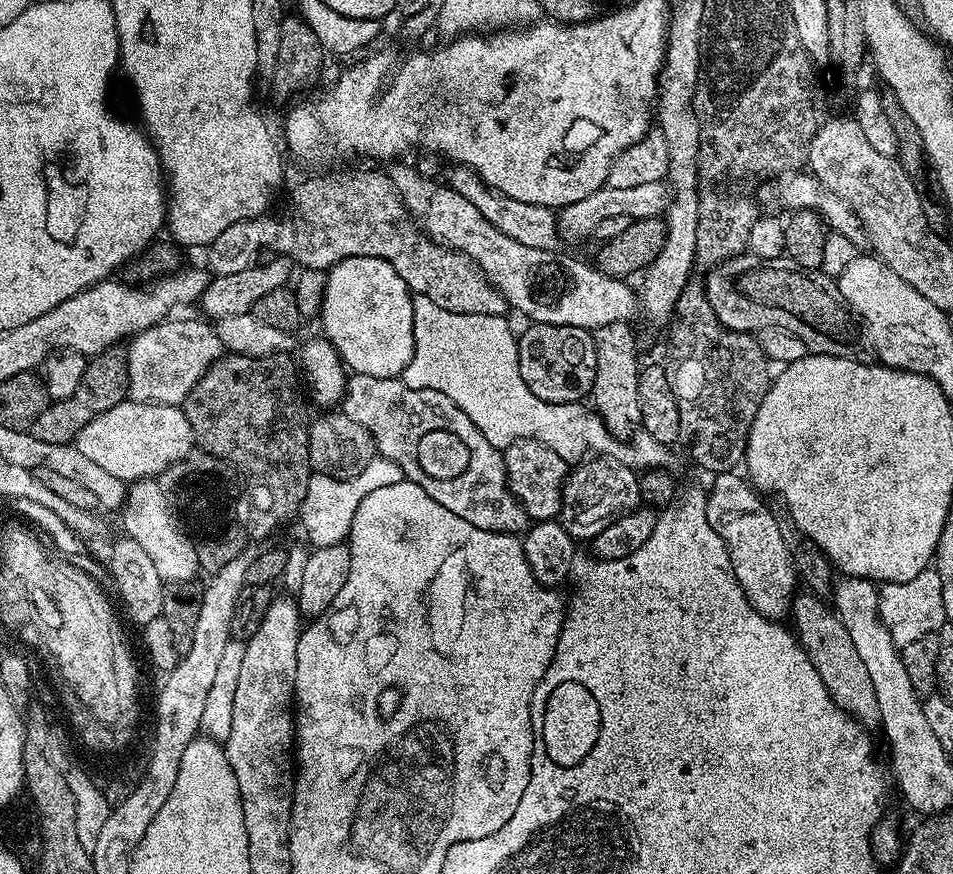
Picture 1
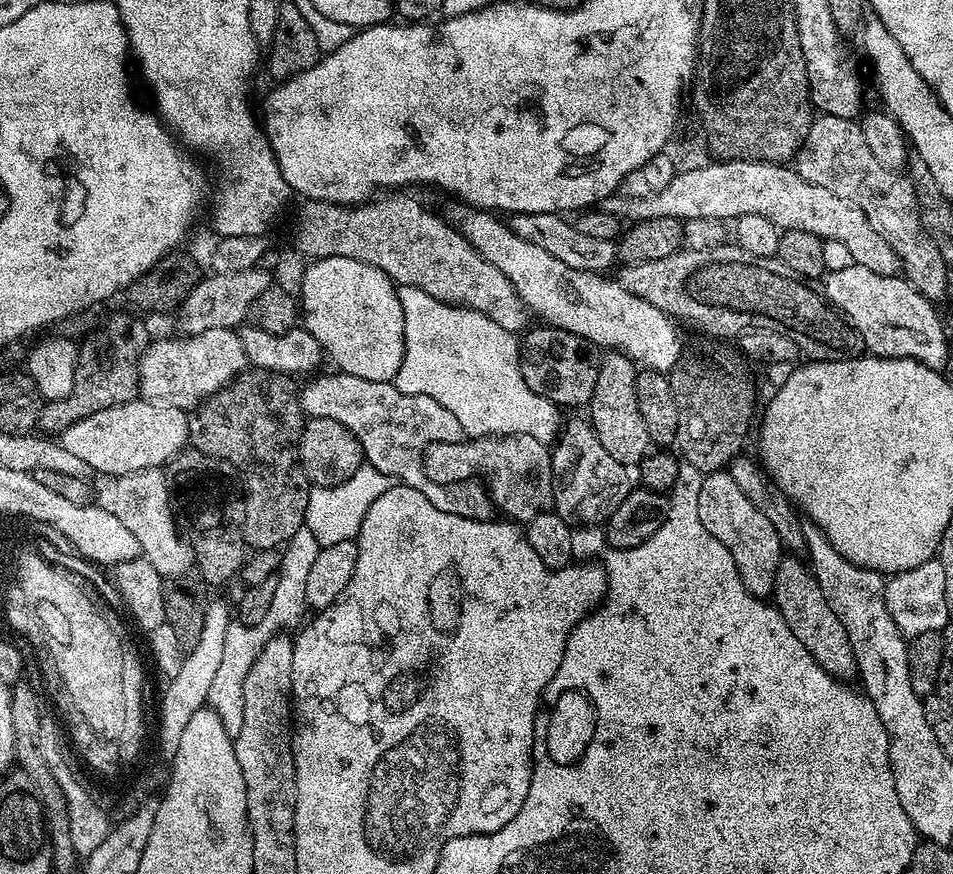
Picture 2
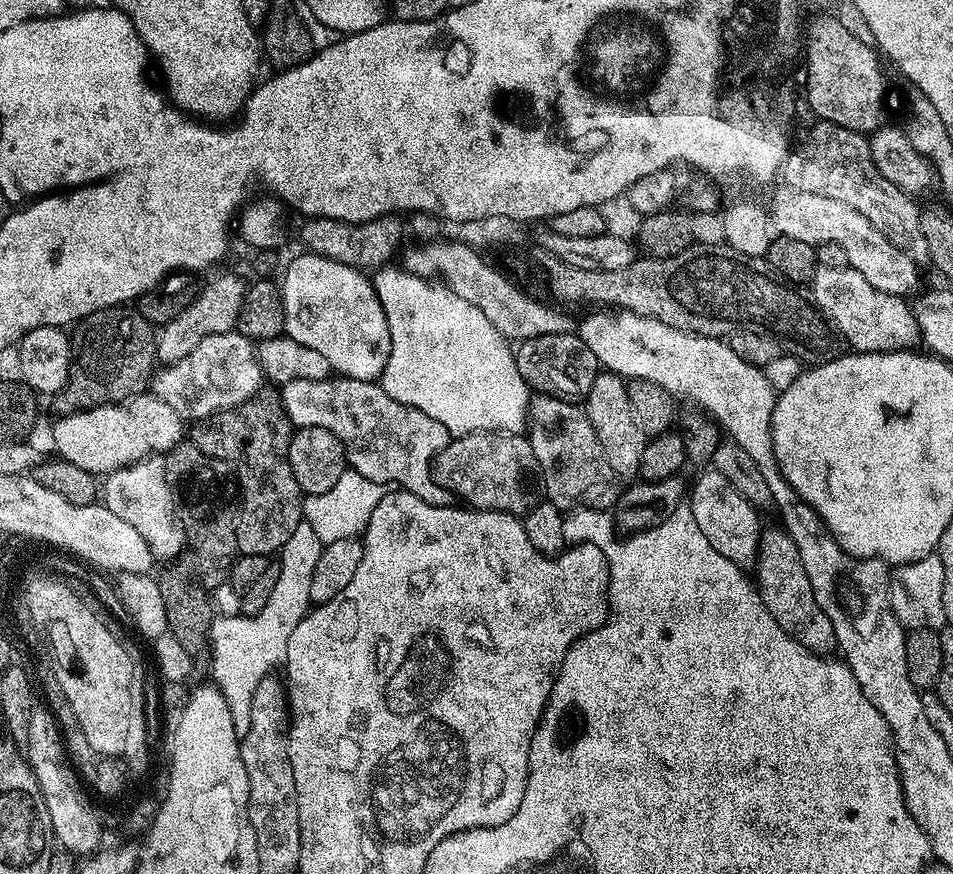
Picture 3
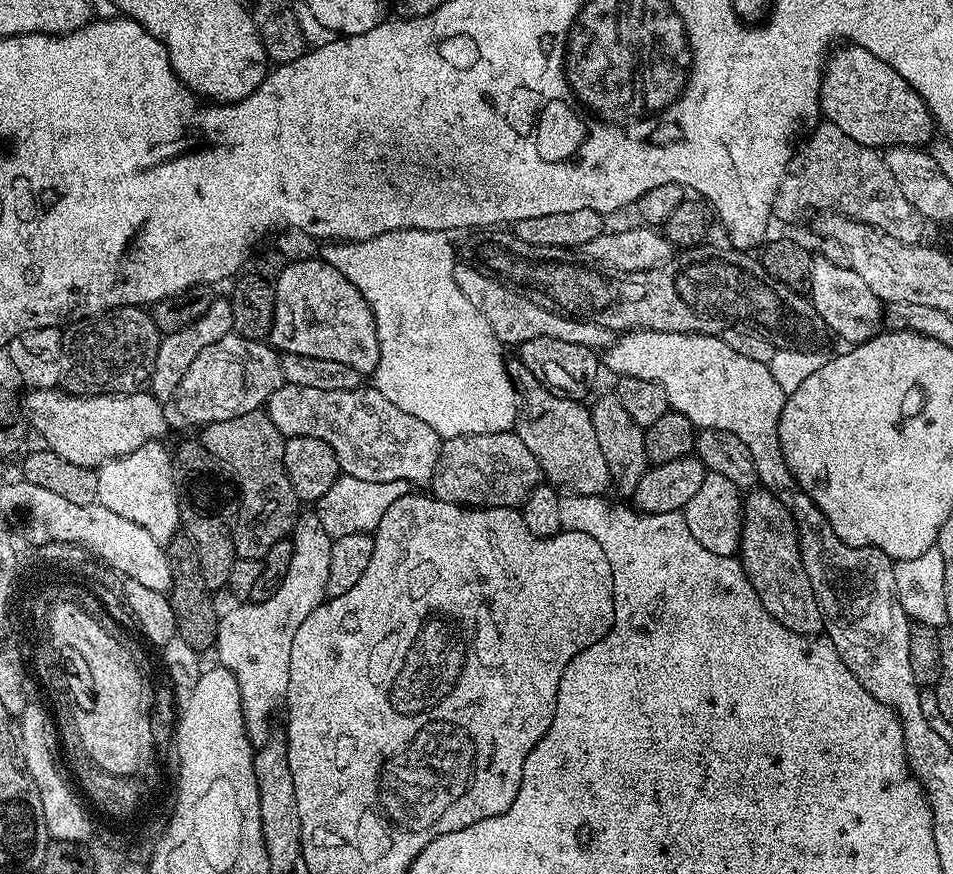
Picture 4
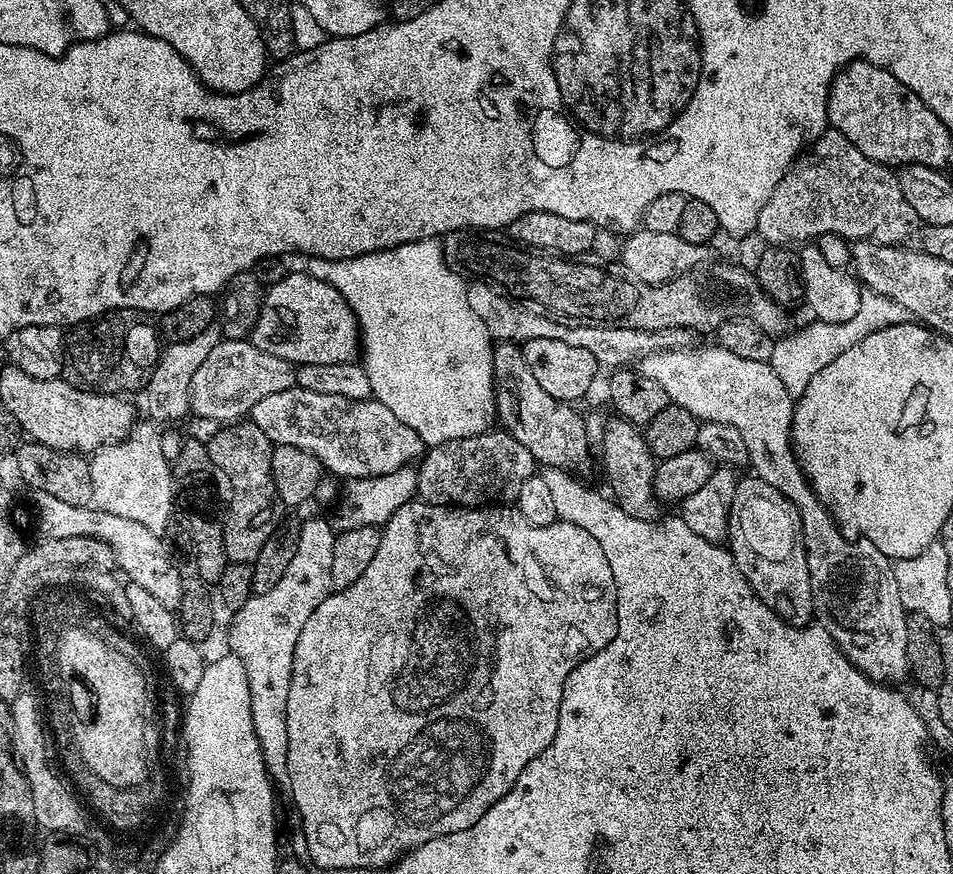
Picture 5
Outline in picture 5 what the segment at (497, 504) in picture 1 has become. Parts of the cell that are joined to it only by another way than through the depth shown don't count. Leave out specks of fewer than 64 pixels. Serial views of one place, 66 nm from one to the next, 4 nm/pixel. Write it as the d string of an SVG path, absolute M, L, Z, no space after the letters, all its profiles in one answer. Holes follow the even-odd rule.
M297 386L262 398L250 420L266 438L314 454L325 473L344 476L345 481L390 474L419 461L426 448L406 422L398 422L397 416L375 398L351 400L339 394L314 394L314 390Z

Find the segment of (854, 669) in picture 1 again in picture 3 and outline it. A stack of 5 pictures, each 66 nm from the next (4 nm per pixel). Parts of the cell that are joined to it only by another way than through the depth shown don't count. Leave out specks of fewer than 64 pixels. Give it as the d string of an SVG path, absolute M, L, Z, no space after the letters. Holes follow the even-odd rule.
M765 527L760 533L760 547L758 559L754 565L754 583L760 589L760 597L770 610L770 614L776 612L774 619L786 634L793 636L802 646L806 646L812 652L828 654L836 648L836 635L834 626L828 623L828 615L818 606L818 598L814 598L814 590L808 592L810 578L804 580L806 566L802 566L802 558L796 560L798 546L788 537L783 527Z

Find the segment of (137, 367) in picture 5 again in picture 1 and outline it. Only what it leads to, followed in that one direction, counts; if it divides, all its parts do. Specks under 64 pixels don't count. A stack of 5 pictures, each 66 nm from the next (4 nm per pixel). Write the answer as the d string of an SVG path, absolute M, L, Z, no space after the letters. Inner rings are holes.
M107 350L98 352L88 360L86 370L82 374L82 382L78 382L78 390L70 394L70 398L52 400L34 418L30 431L34 438L42 442L58 442L59 444L71 444L82 430L82 426L94 422L98 414L106 414L114 406L125 403L128 400L128 361L123 351Z

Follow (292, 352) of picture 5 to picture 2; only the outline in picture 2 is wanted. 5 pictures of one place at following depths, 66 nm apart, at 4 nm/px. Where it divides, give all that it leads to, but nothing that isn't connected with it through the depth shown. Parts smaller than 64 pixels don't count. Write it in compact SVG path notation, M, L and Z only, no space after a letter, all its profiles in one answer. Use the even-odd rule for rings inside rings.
M322 258L321 260L311 261L307 266L309 268L305 270L304 277L300 280L300 292L298 291L298 308L302 313L304 331L310 333L319 342L321 349L326 353L327 359L329 356L336 363L335 367L339 371L354 374L358 378L370 378L370 382L395 381L398 366L402 364L402 358L404 357L404 315L400 306L397 285L382 270L378 270L378 266L370 266L366 262L358 262L354 258Z

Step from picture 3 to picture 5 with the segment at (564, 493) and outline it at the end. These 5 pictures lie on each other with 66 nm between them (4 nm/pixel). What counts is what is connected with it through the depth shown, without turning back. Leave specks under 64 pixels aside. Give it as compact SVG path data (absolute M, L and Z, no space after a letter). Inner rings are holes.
M500 342L492 349L492 388L496 392L496 416L503 431L530 450L537 465L548 468L572 468L588 452L590 437L585 421L571 403L555 400L534 379L526 366L523 347L516 342Z

